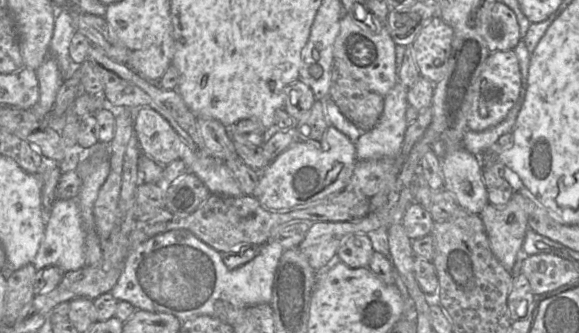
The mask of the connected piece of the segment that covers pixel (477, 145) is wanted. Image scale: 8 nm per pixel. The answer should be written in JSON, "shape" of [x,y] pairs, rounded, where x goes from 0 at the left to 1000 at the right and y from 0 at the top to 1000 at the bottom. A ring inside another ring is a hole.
{"shape":[[[895,300],[881,327],[876,348],[855,378],[832,393],[805,390],[796,420],[794,441],[819,465],[827,465],[834,453],[845,450],[865,405],[884,393],[898,318],[900,303]]]}

